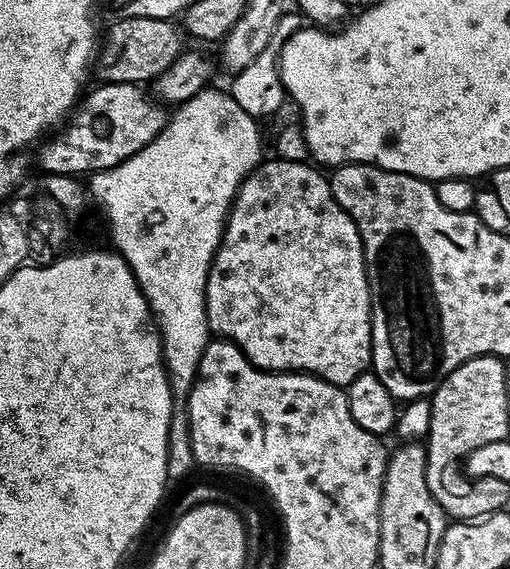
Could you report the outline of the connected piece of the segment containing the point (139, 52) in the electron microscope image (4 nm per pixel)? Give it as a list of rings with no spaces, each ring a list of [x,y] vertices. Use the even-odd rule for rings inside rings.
[[[120,17],[113,23],[116,24],[109,29],[105,39],[103,36],[94,60],[95,74],[100,74],[99,78],[105,83],[151,84],[162,73],[166,73],[166,69],[174,65],[180,52],[185,50],[185,36],[173,20],[154,17],[130,17],[129,19]]]

